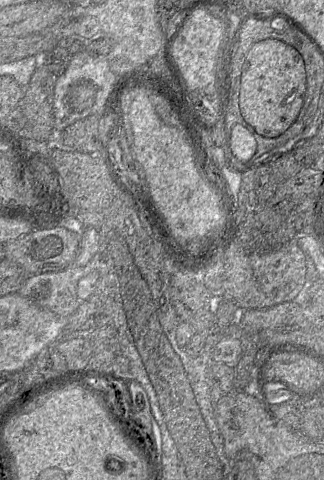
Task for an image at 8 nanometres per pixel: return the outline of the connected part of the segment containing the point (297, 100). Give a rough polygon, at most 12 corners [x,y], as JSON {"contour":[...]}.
{"contour":[[277,37],[248,50],[244,121],[276,138],[304,104],[300,53]]}

